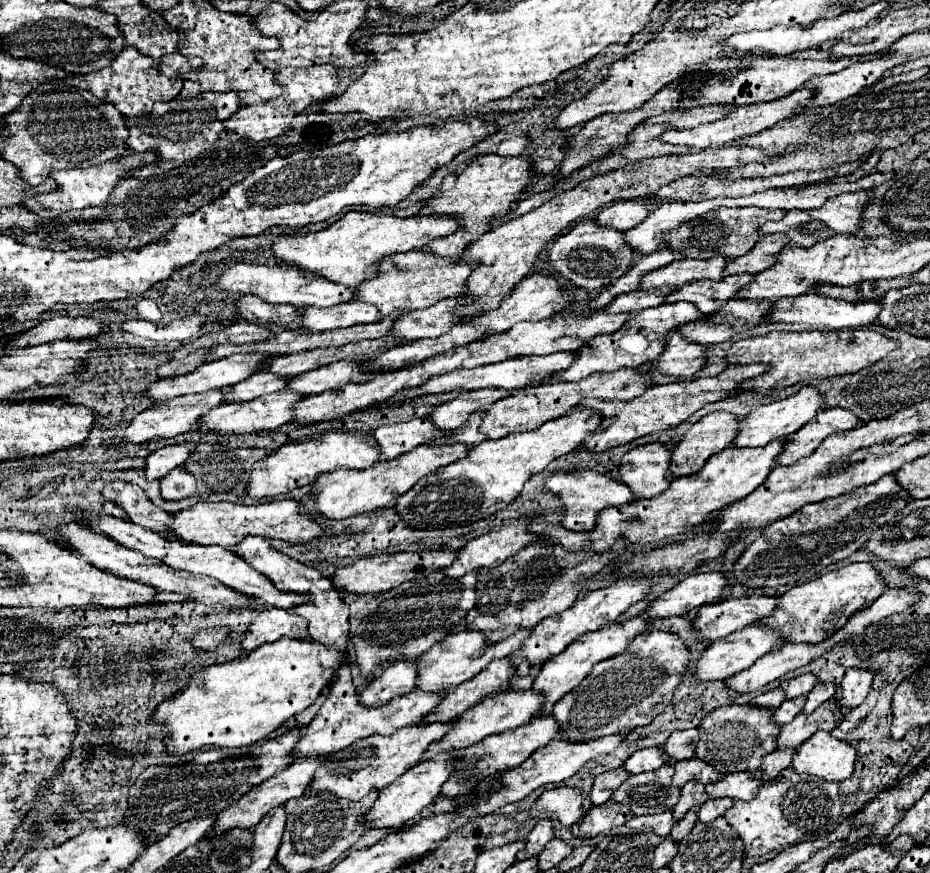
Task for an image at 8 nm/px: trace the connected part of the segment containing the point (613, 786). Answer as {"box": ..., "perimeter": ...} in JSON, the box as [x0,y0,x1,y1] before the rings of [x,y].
{"box":[590,767,630,805],"perimeter":[[[624,767],[612,769],[612,771],[608,771],[608,773],[598,775],[598,777],[594,779],[594,787],[592,787],[592,793],[590,793],[592,803],[594,803],[594,805],[604,805],[604,803],[612,797],[612,793],[628,779],[628,775],[630,775],[630,773],[626,773]]]}

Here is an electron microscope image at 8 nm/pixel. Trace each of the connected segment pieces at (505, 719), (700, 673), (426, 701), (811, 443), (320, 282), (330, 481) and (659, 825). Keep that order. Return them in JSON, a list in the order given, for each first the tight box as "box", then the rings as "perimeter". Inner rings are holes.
[{"box":[420,691,544,761],"perimeter":[[[506,691],[506,693],[488,695],[486,699],[482,699],[482,703],[470,707],[470,711],[466,711],[466,715],[460,715],[454,721],[454,727],[450,729],[450,735],[444,735],[442,743],[434,743],[434,747],[430,747],[430,751],[426,751],[426,755],[422,755],[420,761],[430,761],[440,753],[450,753],[450,751],[456,751],[456,749],[470,747],[472,743],[478,743],[488,735],[516,729],[516,727],[528,723],[530,717],[534,717],[540,711],[542,703],[544,703],[544,695],[534,693],[534,691],[522,691],[522,693]]]},{"box":[692,625,784,683],"perimeter":[[[748,625],[742,631],[734,631],[730,637],[718,639],[714,643],[708,645],[708,649],[702,653],[702,657],[696,661],[696,673],[692,675],[696,681],[700,683],[708,683],[708,681],[724,681],[740,671],[744,671],[746,667],[750,667],[754,661],[758,661],[762,655],[782,647],[784,641],[780,637],[780,633],[776,633],[774,629],[768,627],[756,627],[756,625]]]},{"box":[294,663,444,759],"perimeter":[[[342,663],[338,667],[336,681],[330,685],[330,695],[328,695],[326,703],[322,705],[318,715],[312,719],[312,723],[308,727],[304,727],[302,739],[298,741],[298,747],[294,747],[294,759],[296,757],[304,759],[304,757],[310,757],[310,755],[330,755],[330,753],[346,749],[356,739],[370,737],[374,733],[390,735],[400,727],[414,725],[422,717],[426,717],[440,703],[442,697],[444,697],[444,693],[424,693],[424,691],[416,689],[412,693],[406,693],[406,695],[392,699],[390,703],[386,703],[382,707],[366,709],[358,703],[356,689],[350,685],[350,663],[346,663],[346,665]]]},{"box":[778,409,858,465],"perimeter":[[[824,409],[818,411],[802,431],[796,431],[786,439],[786,445],[782,453],[778,455],[778,465],[794,465],[798,459],[808,457],[812,451],[818,449],[818,445],[832,433],[850,431],[858,425],[858,417],[852,411],[846,409]]]},{"box":[216,263,354,307],"perimeter":[[[236,263],[216,281],[218,289],[234,291],[234,293],[250,293],[268,303],[290,303],[302,307],[332,307],[338,303],[346,303],[354,299],[354,287],[342,287],[340,283],[330,283],[320,275],[302,275],[296,267],[286,265],[250,265]]]},{"box":[312,445,470,519],"perimeter":[[[418,445],[408,453],[402,453],[396,459],[388,461],[376,461],[372,467],[366,469],[344,469],[338,467],[330,473],[322,473],[318,481],[312,485],[312,495],[316,501],[318,511],[328,519],[346,519],[354,517],[358,513],[390,507],[396,503],[400,495],[404,495],[418,479],[424,475],[450,465],[470,453],[470,445]]]},{"box":[646,811,676,837],"perimeter":[[[666,811],[666,813],[658,813],[658,815],[646,817],[646,823],[648,823],[648,827],[650,827],[656,835],[668,837],[668,835],[670,835],[670,829],[672,829],[672,825],[674,825],[676,821],[674,821],[672,811]]]}]

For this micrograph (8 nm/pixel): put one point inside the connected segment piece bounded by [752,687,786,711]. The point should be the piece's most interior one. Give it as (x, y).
(773, 698)

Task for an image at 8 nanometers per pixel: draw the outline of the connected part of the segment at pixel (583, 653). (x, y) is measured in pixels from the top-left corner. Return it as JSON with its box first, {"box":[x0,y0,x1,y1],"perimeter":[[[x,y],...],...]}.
{"box":[534,617,650,715],"perimeter":[[[634,617],[634,619],[630,619],[630,621],[622,623],[622,625],[618,625],[618,623],[606,625],[600,631],[582,635],[582,639],[576,639],[574,643],[570,643],[570,647],[566,647],[566,651],[562,651],[562,655],[556,655],[554,659],[550,659],[550,663],[546,663],[546,667],[542,667],[542,673],[534,681],[534,691],[546,691],[546,707],[542,707],[542,715],[550,715],[552,705],[558,699],[562,699],[566,693],[576,689],[582,683],[582,679],[586,675],[590,675],[590,671],[592,671],[592,667],[596,663],[608,659],[610,655],[622,653],[636,635],[640,635],[642,631],[648,629],[648,625],[650,623],[640,619],[640,617]]]}

